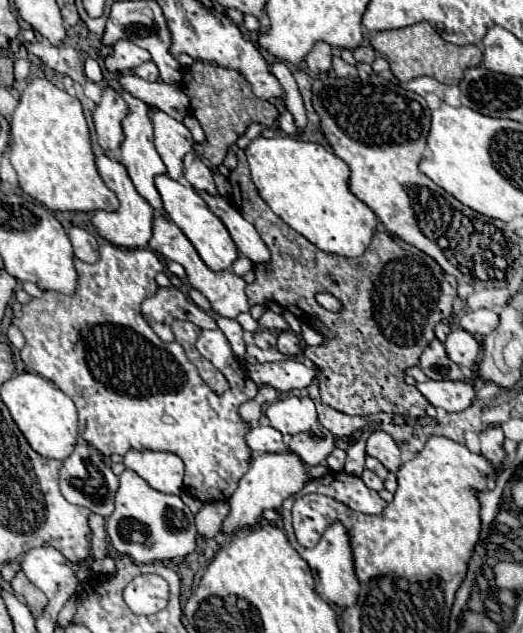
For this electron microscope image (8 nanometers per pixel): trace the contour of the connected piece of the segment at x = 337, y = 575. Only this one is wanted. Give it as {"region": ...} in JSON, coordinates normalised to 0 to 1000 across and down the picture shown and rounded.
{"region":[[[564,784],[549,787],[541,793],[541,825],[545,825],[545,844],[553,850],[553,859],[576,875],[576,882],[595,894],[598,910],[602,910],[602,929],[606,935],[625,945],[629,951],[652,957],[652,961],[667,961],[683,951],[683,938],[686,938],[686,919],[679,913],[679,900],[675,900],[675,882],[671,882],[671,863],[667,863],[667,850],[663,840],[656,837],[652,828],[641,828],[633,834],[625,834],[625,840],[618,844],[618,850],[610,853],[610,859],[602,866],[579,866],[568,859],[560,834],[556,834],[556,796],[564,793]]]}

